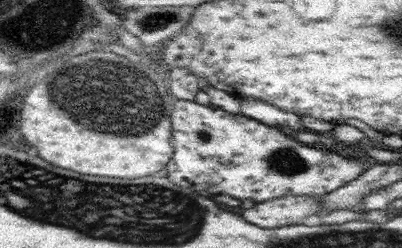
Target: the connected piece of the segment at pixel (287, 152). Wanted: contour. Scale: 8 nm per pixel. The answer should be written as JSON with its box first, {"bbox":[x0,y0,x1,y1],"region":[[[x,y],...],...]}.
{"bbox":[166,99,370,204],"region":[[[176,99],[171,114],[173,157],[166,165],[167,177],[171,183],[205,197],[224,193],[235,199],[253,199],[257,204],[269,199],[287,195],[323,197],[342,185],[357,179],[370,164],[365,159],[344,153],[342,148],[325,149],[299,143],[293,134],[281,128],[263,125],[246,115],[231,115],[228,111],[213,105],[201,105],[195,100]]]}

